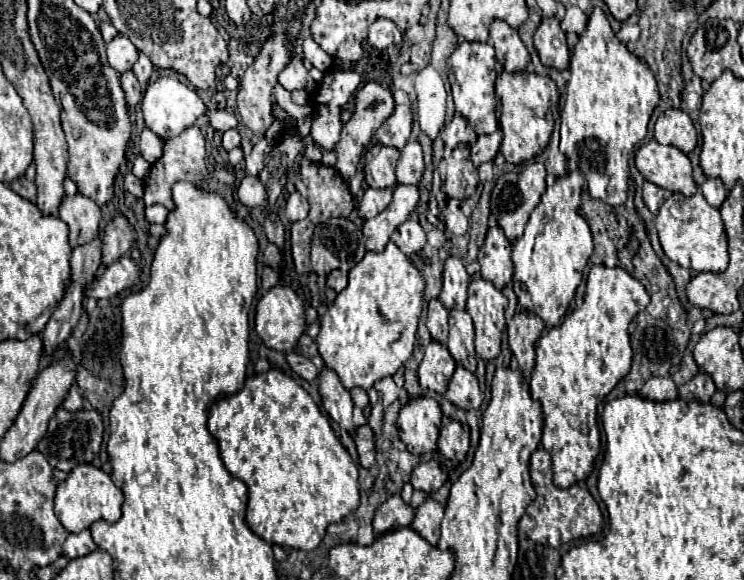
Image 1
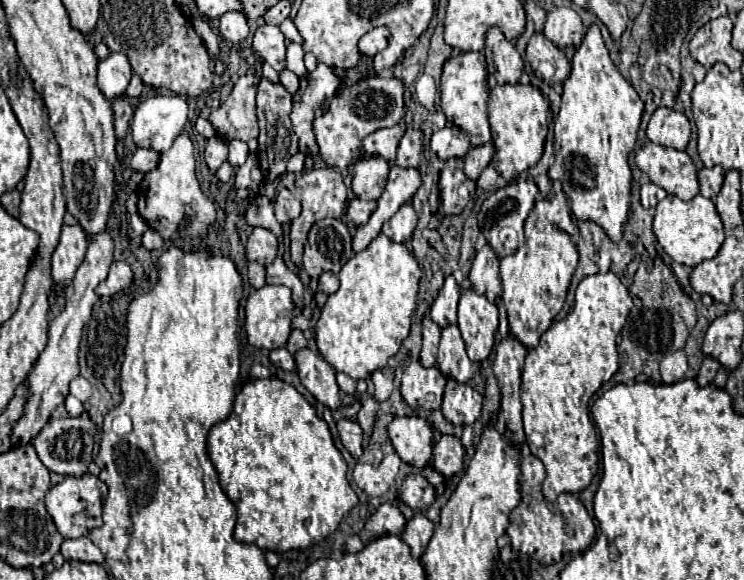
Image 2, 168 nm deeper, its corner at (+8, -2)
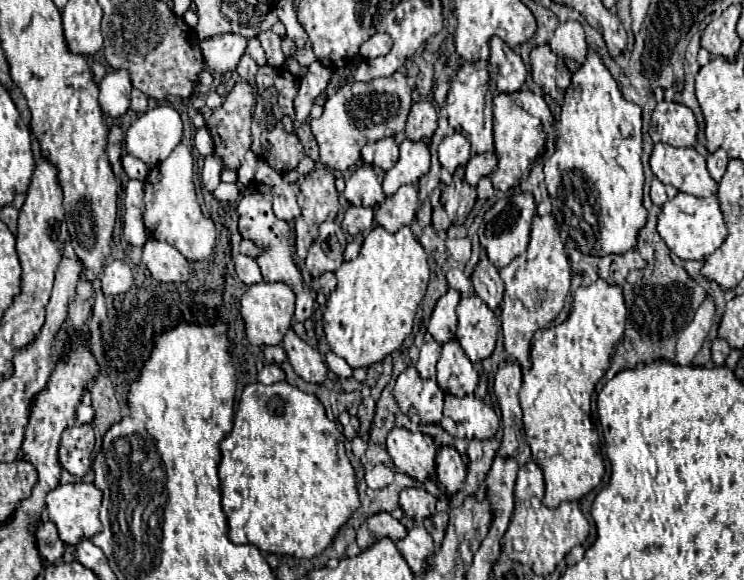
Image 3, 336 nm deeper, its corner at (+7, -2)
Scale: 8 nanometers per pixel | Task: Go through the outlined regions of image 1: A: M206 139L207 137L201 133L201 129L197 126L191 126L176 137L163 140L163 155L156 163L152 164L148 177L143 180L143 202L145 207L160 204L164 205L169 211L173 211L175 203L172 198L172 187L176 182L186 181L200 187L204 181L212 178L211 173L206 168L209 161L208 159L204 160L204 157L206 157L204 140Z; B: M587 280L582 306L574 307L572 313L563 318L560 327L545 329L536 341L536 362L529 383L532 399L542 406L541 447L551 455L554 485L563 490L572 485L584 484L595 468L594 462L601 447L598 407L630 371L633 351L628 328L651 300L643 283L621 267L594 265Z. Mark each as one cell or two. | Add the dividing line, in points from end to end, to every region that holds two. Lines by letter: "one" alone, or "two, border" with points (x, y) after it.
A: one
B: one

